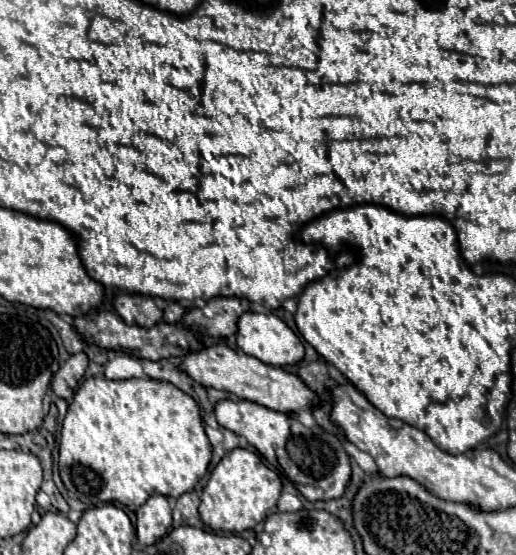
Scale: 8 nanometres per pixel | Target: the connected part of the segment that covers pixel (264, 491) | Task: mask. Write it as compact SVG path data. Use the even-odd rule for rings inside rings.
M232 449L214 467L202 495L200 495L200 519L214 531L246 531L254 529L266 519L268 509L276 507L282 483L280 477L268 469L262 459L246 449Z

